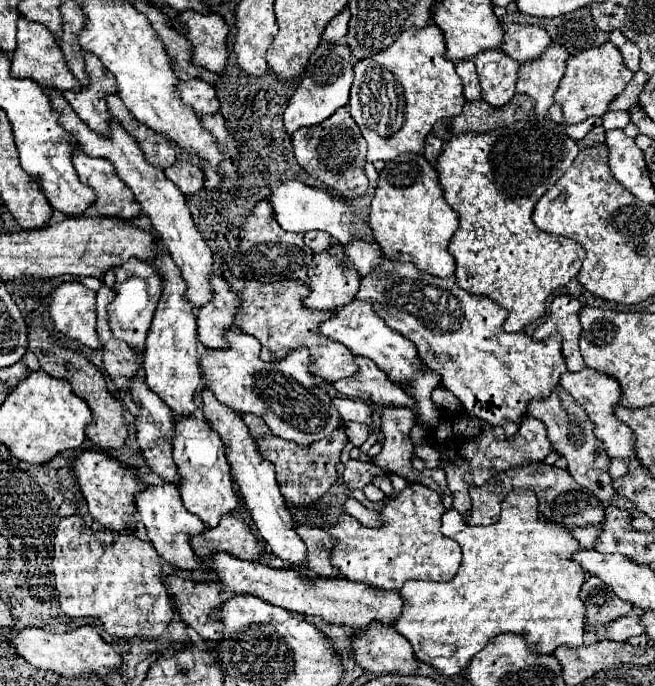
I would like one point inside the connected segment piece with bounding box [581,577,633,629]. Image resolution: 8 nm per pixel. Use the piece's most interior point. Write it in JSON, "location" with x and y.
{"location":[603,606]}

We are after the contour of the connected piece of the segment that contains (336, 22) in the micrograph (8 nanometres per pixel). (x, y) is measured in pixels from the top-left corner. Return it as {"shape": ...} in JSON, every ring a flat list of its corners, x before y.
{"shape":[[343,9,339,15,335,15,329,25,323,31,325,41,339,41,347,33,347,23,349,23,349,9]]}

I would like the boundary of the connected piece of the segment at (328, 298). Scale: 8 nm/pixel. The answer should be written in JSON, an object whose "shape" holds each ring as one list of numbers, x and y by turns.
{"shape":[[339,243,313,255,309,287,311,293,305,299,305,307,309,309,339,309,353,301,359,291,359,273]]}

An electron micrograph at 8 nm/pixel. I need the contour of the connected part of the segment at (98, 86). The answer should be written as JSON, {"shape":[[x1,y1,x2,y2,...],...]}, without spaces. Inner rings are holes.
{"shape":[[85,51,85,67,89,73,89,89,81,89,79,93,71,93,67,91,67,95,63,95,67,99,67,103,71,105,71,109,79,115,79,119,83,119,83,123,87,123,87,127,103,137,109,135,109,123,111,123,111,115,107,109,107,95,117,93,117,83,115,77,103,67,103,63,99,63,99,59,91,53]]}

